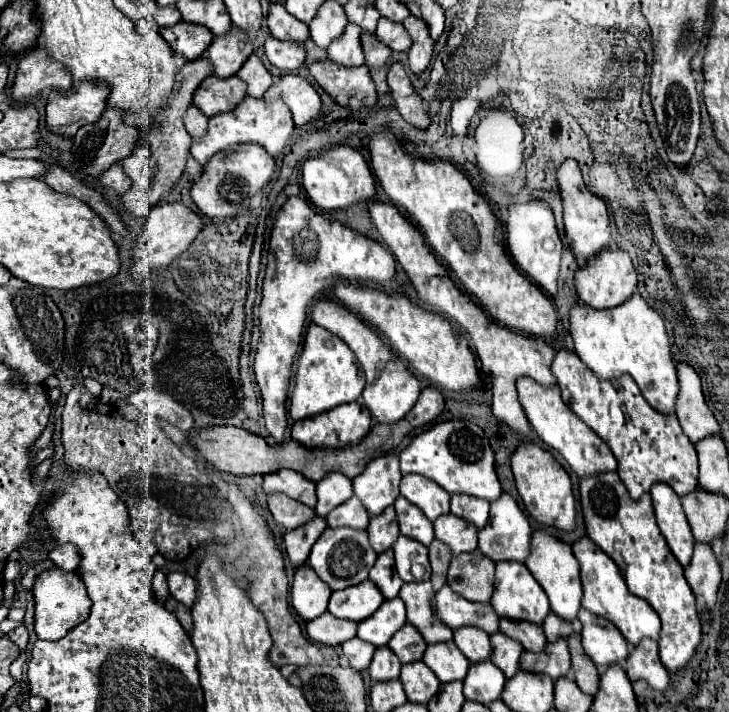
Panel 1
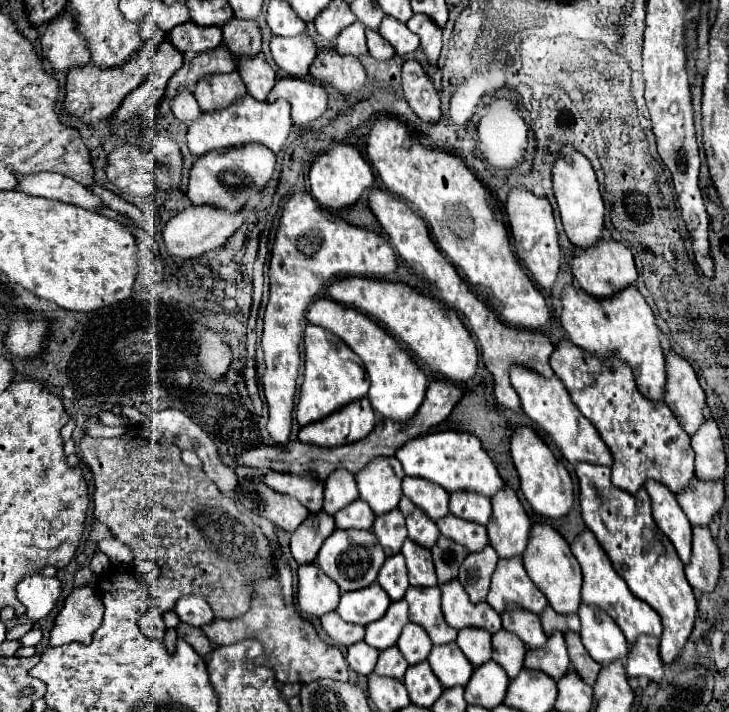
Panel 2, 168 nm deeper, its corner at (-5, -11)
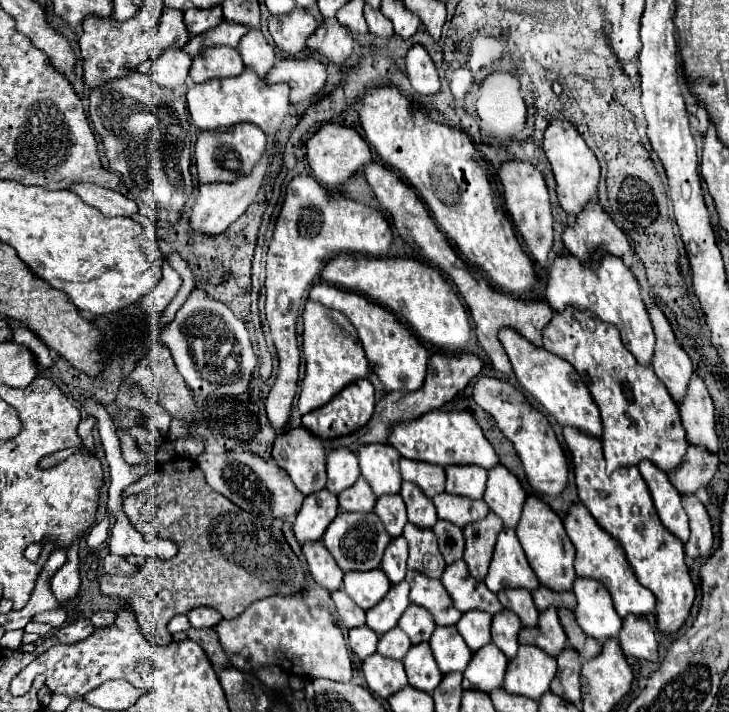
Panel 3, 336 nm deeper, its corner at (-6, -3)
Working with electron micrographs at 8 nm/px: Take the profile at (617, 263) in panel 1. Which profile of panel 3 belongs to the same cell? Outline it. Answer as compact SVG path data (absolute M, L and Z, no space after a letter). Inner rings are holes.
M590 203L580 215L576 215L574 225L566 227L562 233L566 249L580 261L588 261L596 249L622 257L630 251L626 235L616 227L610 215L600 207L600 203Z

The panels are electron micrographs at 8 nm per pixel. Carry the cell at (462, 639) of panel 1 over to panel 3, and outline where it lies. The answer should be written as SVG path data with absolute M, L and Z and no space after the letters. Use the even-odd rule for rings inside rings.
M468 611L456 623L460 635L472 651L478 651L480 647L490 643L490 621L492 615L488 615L486 611Z

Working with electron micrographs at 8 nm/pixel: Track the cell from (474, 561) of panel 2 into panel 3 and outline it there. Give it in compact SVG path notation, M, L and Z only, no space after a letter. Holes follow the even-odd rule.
M492 511L480 523L468 523L468 527L462 529L466 541L464 561L468 563L470 575L478 581L484 579L490 567L494 543L500 529L502 529L502 519L498 515L492 515Z

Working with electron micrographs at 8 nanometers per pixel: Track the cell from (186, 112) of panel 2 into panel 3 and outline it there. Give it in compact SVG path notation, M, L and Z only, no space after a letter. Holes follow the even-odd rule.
M168 47L156 59L154 79L160 87L182 91L186 89L190 65L192 65L192 59L186 51L182 51L182 47Z

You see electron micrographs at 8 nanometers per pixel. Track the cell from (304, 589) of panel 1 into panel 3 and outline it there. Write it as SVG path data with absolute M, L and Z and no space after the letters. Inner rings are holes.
M322 541L304 543L302 551L306 555L306 561L308 561L308 567L310 567L310 575L312 575L312 579L318 585L322 585L328 591L342 589L344 571L340 571L338 563L332 559L332 553L324 547Z

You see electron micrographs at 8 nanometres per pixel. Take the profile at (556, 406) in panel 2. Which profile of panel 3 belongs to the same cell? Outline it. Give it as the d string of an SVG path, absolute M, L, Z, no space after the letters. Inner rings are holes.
M504 327L500 329L500 335L498 335L500 343L504 345L508 357L510 357L510 363L512 363L512 369L514 369L514 375L518 379L518 383L534 397L538 399L544 409L556 417L556 421L564 427L564 425L572 425L580 431L586 431L586 433L592 433L596 437L602 435L602 423L600 423L600 411L594 403L594 399L590 397L590 391L588 387L584 385L584 381L580 379L580 375L576 373L576 369L564 361L562 357L546 351L544 347L536 347L532 343L528 343L518 331L512 331L510 327Z

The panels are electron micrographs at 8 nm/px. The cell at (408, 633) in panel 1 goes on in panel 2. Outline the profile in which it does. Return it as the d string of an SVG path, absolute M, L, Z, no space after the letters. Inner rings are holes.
M407 623L397 641L397 647L409 665L417 665L427 659L433 645L423 627L419 627L415 623Z

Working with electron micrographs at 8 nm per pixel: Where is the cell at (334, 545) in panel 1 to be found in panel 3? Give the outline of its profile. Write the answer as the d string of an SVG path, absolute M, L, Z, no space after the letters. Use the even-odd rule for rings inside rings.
M338 513L336 519L328 525L324 537L324 545L334 555L336 563L342 571L370 571L376 569L382 561L384 549L390 543L390 537L386 539L384 525L380 523L380 517L376 513Z

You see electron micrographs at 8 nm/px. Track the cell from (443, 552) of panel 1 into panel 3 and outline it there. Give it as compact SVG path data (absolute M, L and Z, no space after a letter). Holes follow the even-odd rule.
M438 519L438 523L432 527L436 537L438 537L438 547L440 547L440 553L444 557L446 563L454 563L454 561L460 561L462 559L462 553L464 553L464 537L462 537L462 529L444 521L444 519Z

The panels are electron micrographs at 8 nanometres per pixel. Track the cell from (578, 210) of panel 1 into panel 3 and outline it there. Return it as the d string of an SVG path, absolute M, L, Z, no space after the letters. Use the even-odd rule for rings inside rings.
M552 119L544 131L542 143L544 143L546 159L550 161L552 171L554 171L558 201L566 213L578 215L584 209L584 205L594 199L598 191L598 179L600 179L598 159L568 119Z

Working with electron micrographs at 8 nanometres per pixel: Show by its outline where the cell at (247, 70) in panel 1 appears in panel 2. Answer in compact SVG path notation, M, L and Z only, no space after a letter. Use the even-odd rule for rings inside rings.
M263 53L243 59L239 63L239 75L247 87L247 93L257 101L265 101L275 85L275 71L265 61Z

